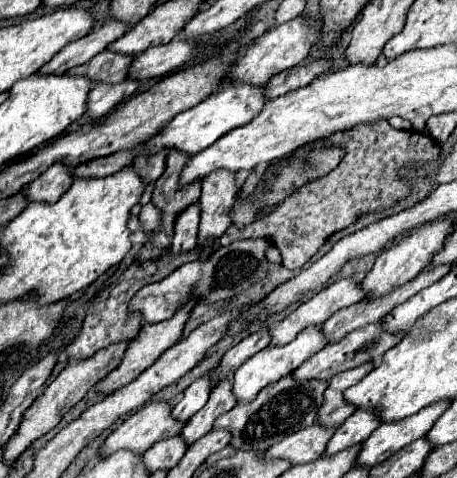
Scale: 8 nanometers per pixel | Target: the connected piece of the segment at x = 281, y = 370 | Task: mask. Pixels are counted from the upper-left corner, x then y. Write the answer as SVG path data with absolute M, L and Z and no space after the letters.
M317 324L317 326L301 330L301 334L293 342L289 342L285 346L267 346L265 350L253 354L233 374L233 394L237 396L237 402L239 404L247 404L249 400L253 400L257 396L257 392L261 388L265 388L267 384L277 382L277 380L289 376L297 366L301 366L307 358L311 358L313 354L323 350L323 346L327 346L327 344L329 344L329 338L325 338L323 326Z

